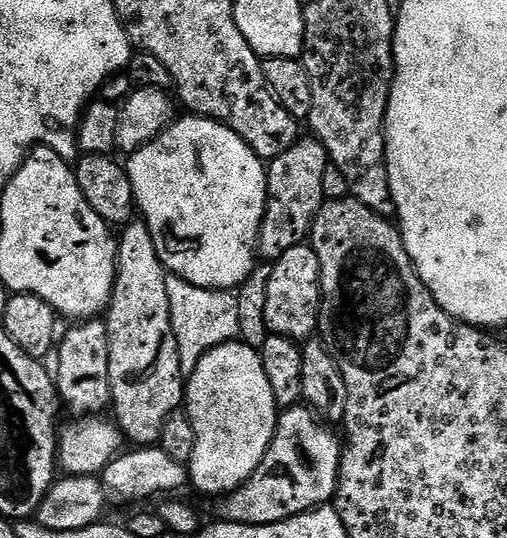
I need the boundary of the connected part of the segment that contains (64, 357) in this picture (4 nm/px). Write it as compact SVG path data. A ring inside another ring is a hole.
M92 318L89 320L84 320L82 322L76 323L74 326L71 326L71 329L68 330L67 333L62 333L61 339L58 341L57 344L57 356L59 352L59 369L54 369L53 376L54 379L57 381L57 391L59 394L59 399L62 401L64 405L67 404L69 407L75 411L75 414L99 414L102 413L104 410L103 407L108 407L111 404L111 379L109 378L109 346L111 345L111 336L107 332L107 325L104 323L102 319L99 318Z

